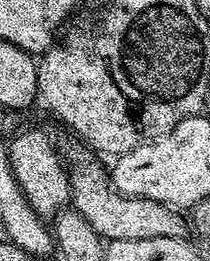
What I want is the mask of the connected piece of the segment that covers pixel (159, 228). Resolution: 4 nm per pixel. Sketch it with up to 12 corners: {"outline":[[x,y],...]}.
{"outline":[[87,147],[66,156],[70,200],[109,242],[183,237],[176,208],[113,188]]}

